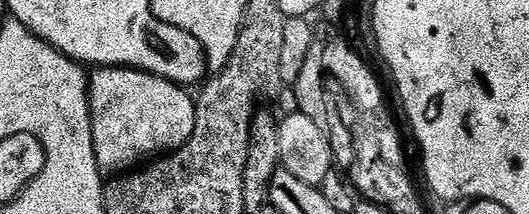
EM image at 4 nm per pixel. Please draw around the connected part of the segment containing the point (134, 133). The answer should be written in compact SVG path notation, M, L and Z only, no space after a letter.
M102 66L91 71L88 76L88 91L90 94L90 119L94 122L92 138L94 153L99 169L103 173L126 174L155 158L161 158L171 152L183 148L188 138L192 136L196 122L196 100L189 96L187 89L180 84L173 84L154 76L150 72L142 72L138 68L121 66Z

